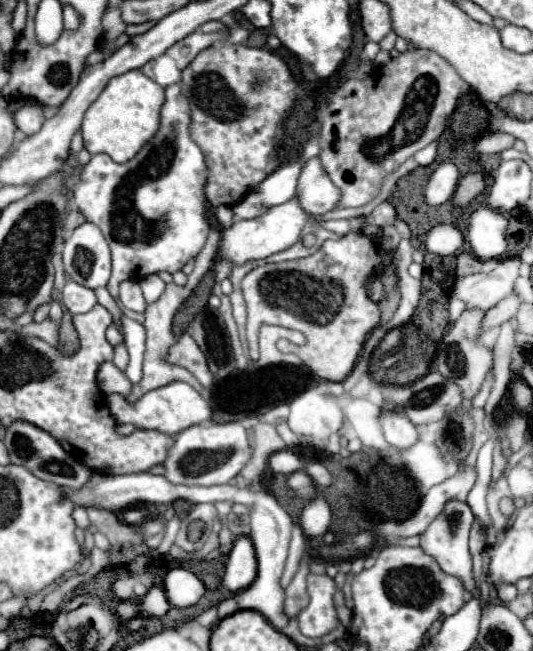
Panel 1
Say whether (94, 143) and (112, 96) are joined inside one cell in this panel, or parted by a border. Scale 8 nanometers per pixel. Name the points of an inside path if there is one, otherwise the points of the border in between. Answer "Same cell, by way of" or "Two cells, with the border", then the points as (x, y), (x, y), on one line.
Same cell, by way of (104, 120)

